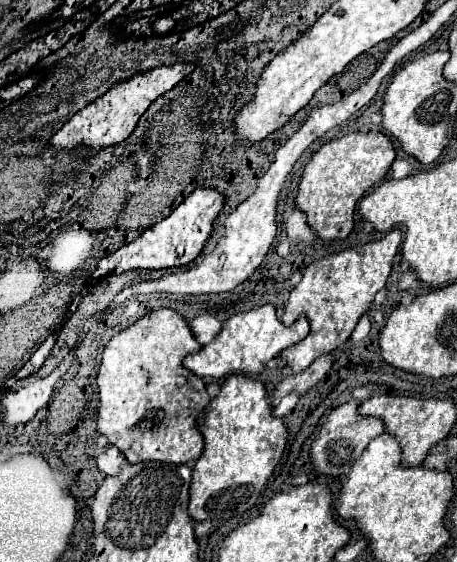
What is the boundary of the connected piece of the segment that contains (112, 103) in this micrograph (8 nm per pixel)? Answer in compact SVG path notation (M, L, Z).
M176 57L172 65L152 67L114 83L104 95L90 101L70 121L66 121L64 127L50 139L50 145L56 149L74 149L76 145L88 145L98 151L102 147L122 143L134 131L138 117L148 109L148 105L162 93L170 91L180 79L184 79L192 71L194 71L194 61L184 61Z

